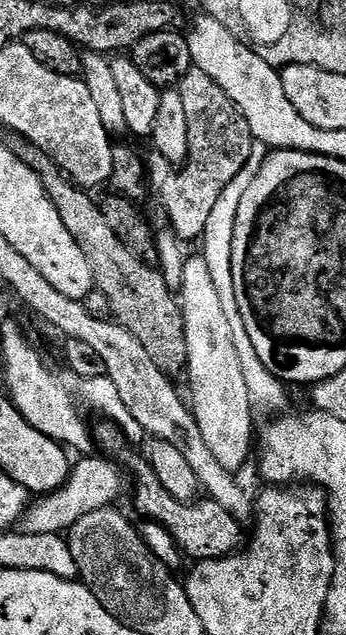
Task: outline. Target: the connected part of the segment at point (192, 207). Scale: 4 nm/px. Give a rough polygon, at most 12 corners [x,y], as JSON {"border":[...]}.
{"border":[[203,70],[179,91],[189,158],[168,227],[200,241],[251,158],[247,118]]}

